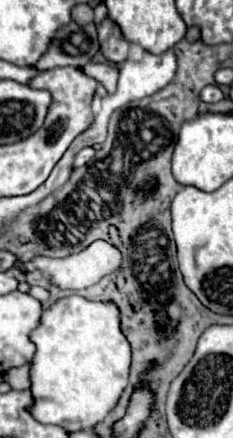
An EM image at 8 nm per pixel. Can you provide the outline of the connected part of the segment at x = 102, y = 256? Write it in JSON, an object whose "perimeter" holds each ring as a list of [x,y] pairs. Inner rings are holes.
{"perimeter":[[[94,240],[84,250],[76,252],[76,254],[70,254],[66,258],[38,256],[38,258],[32,260],[32,264],[34,264],[36,270],[46,274],[54,286],[58,286],[62,290],[82,290],[82,288],[88,288],[88,286],[96,284],[100,278],[116,272],[122,264],[122,252],[114,244],[110,244],[108,240]]]}

